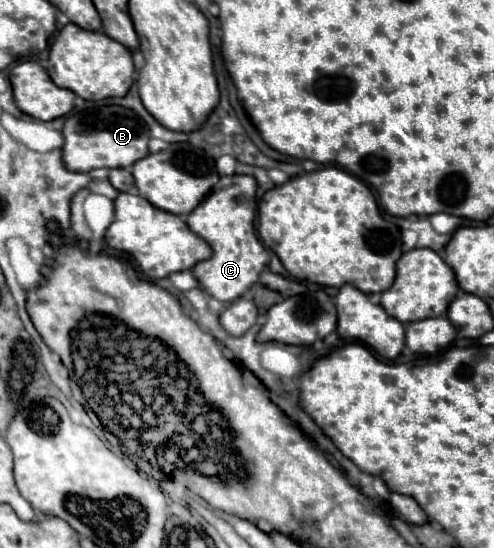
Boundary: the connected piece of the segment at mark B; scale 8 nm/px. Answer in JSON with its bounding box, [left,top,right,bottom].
[63,106,149,172]

